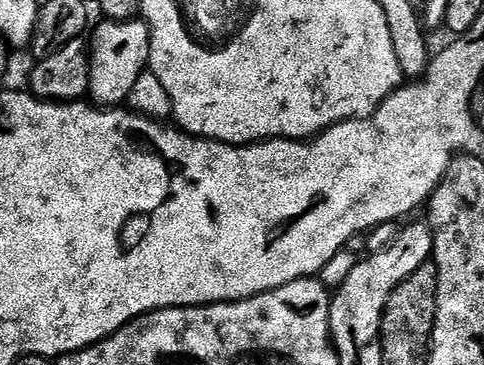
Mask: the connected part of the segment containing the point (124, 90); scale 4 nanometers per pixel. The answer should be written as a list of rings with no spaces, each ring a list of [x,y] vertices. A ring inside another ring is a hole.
[[[137,17],[118,21],[110,19],[100,21],[91,32],[90,38],[90,81],[87,98],[101,109],[116,109],[128,103],[130,93],[134,89],[138,77],[149,70],[150,28],[143,18]]]

